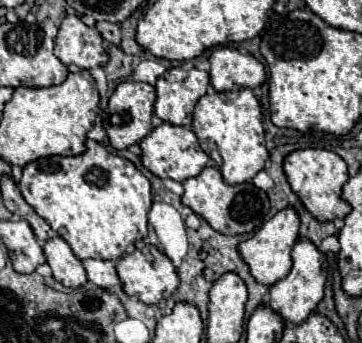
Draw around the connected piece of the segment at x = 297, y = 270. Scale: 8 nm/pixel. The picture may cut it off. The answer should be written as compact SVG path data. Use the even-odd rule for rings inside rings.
M300 240L292 250L292 270L290 270L290 274L270 288L268 306L276 314L280 314L284 322L302 324L314 312L316 304L322 300L324 282L326 282L326 256L312 242Z

